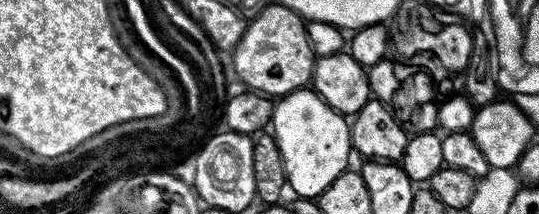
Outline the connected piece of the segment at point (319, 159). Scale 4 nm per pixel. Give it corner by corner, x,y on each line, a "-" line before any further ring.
300,90
282,97
274,105
270,127
273,129
273,135
280,150
280,158
286,172
286,183
289,185
290,191
295,191
293,193
296,197
317,198
325,190
325,186
329,186
329,182
333,182
333,178
348,171
347,159
353,156
351,126
348,117
333,110
315,91

